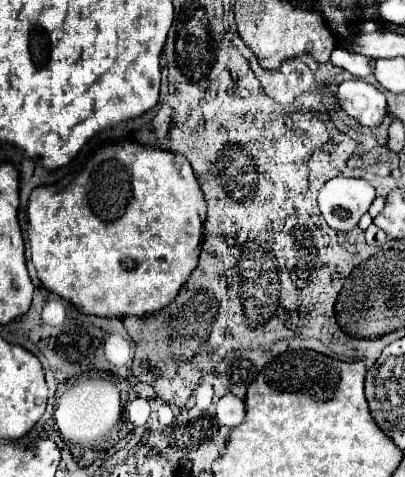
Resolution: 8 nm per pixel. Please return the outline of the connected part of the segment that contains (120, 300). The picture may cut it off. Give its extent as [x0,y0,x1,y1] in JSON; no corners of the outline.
[27,139,205,317]

